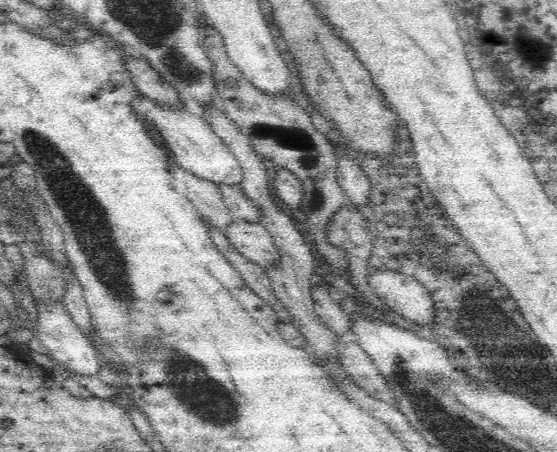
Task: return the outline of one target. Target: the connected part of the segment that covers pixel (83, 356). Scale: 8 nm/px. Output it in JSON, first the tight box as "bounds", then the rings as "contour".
{"bounds":[36,304,99,376],"contour":[[[37,304],[38,325],[36,326],[36,333],[38,335],[37,341],[43,344],[48,354],[54,357],[55,362],[65,362],[67,367],[71,369],[75,376],[96,376],[99,372],[99,361],[95,355],[95,349],[91,347],[89,339],[79,331],[79,327],[73,322],[68,311],[63,309],[63,305],[53,305],[52,307],[43,307]]]}

